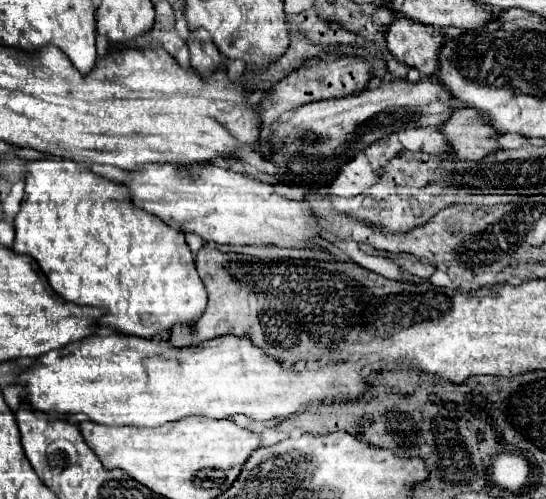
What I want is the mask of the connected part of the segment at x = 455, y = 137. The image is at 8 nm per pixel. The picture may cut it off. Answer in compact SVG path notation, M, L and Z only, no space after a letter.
M454 108L450 112L450 118L442 126L438 126L438 130L448 140L448 146L452 148L450 154L458 160L482 160L484 154L498 148L496 138L500 134L492 132L492 128L488 128L488 120L484 120L484 116L480 116L480 112L476 112L474 108Z

